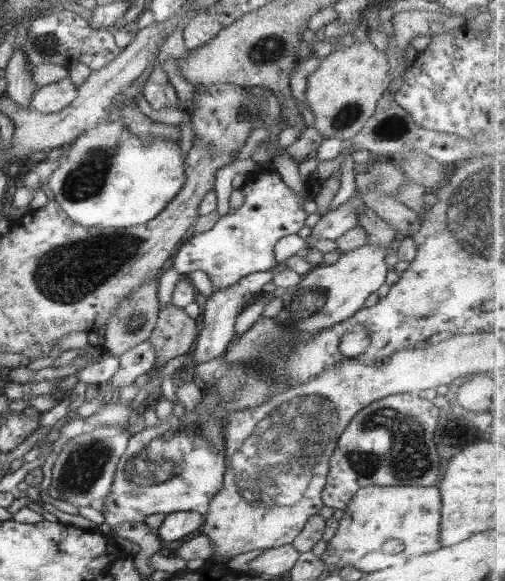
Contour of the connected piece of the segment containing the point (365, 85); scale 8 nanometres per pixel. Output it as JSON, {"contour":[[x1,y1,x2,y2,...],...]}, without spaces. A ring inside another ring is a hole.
{"contour":[[356,39,351,47,340,46,321,60,319,67,305,79,305,97,314,113,313,127,324,138,347,140,357,135,375,113,377,101,392,83,386,53,377,51,369,40]]}

